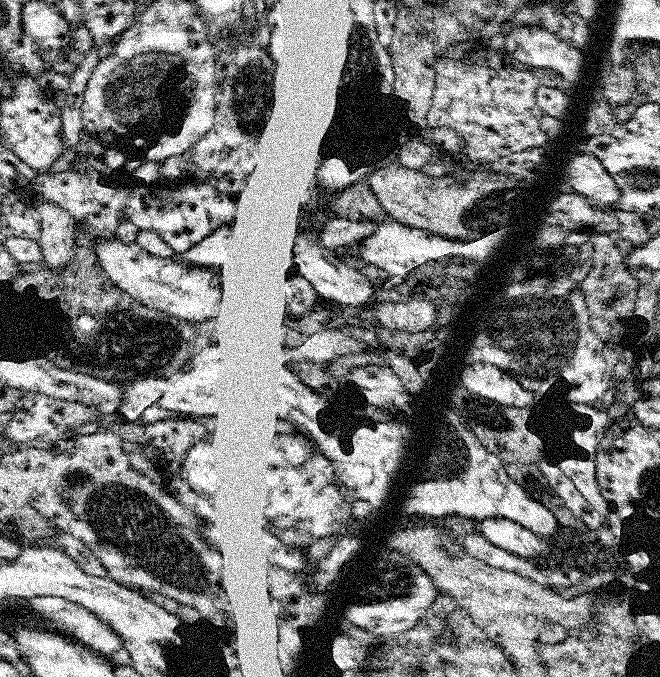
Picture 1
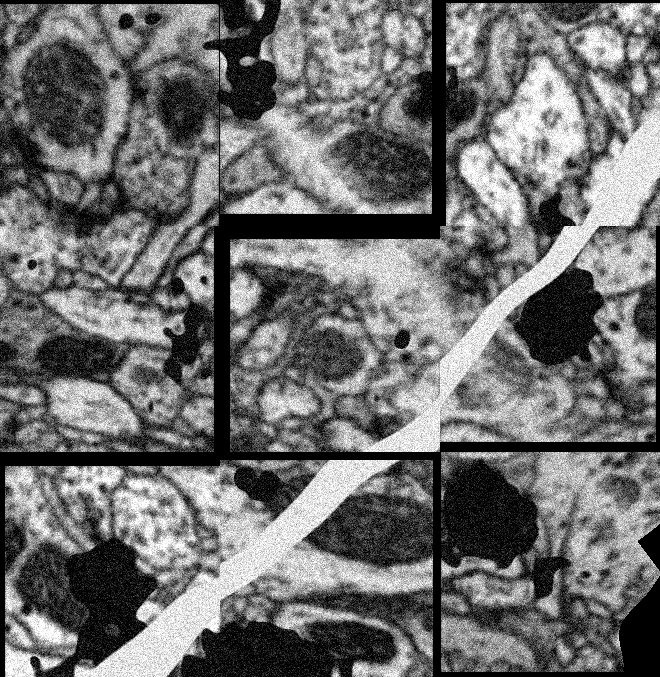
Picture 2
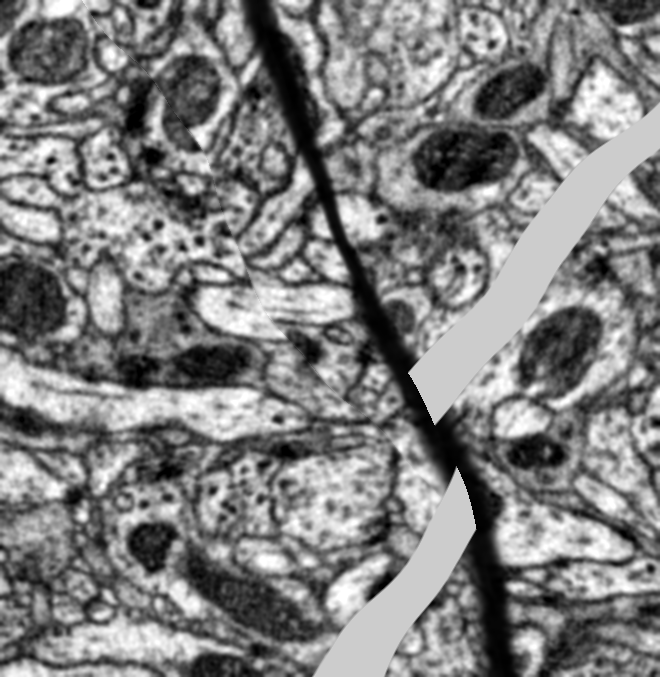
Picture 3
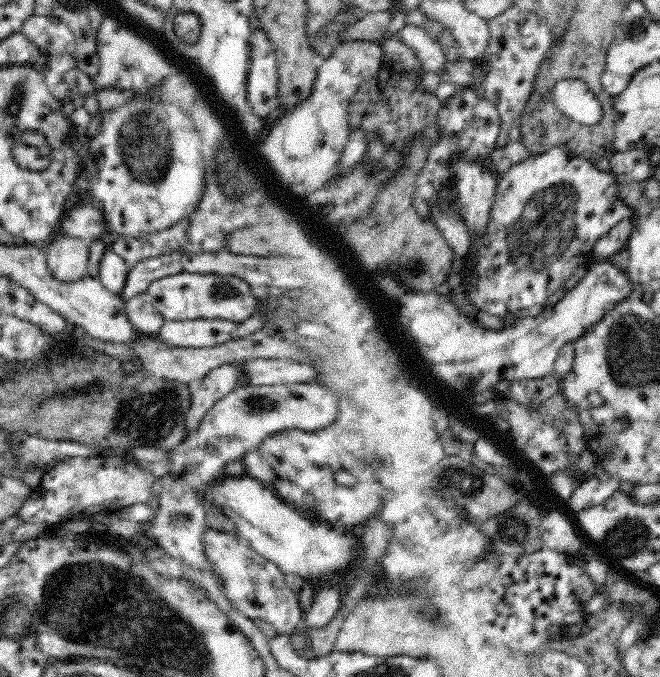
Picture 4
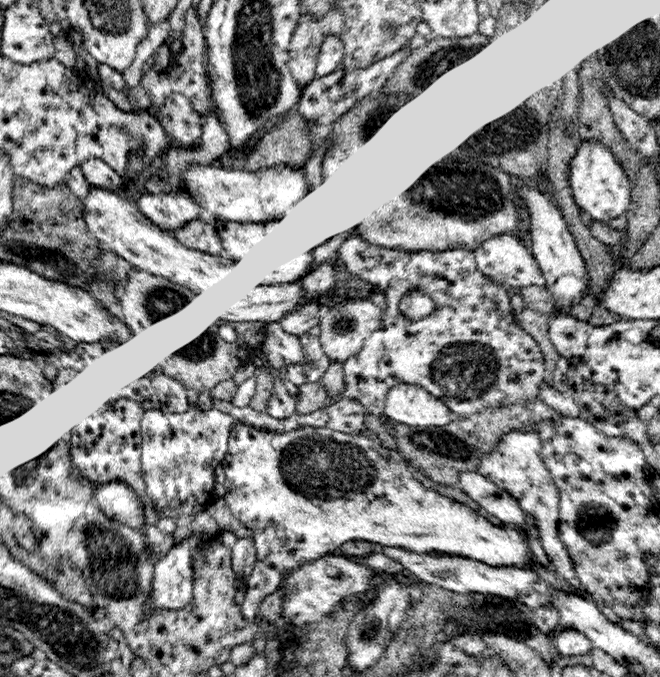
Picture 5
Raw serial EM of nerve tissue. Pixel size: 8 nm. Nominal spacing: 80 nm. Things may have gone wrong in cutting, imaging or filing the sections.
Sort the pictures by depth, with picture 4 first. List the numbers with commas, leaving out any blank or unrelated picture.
4, 1, 2, 3, 5

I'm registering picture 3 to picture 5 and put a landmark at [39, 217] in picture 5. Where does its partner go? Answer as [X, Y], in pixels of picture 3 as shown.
[161, 328]

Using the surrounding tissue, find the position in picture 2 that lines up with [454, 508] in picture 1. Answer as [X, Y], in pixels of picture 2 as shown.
[428, 581]

